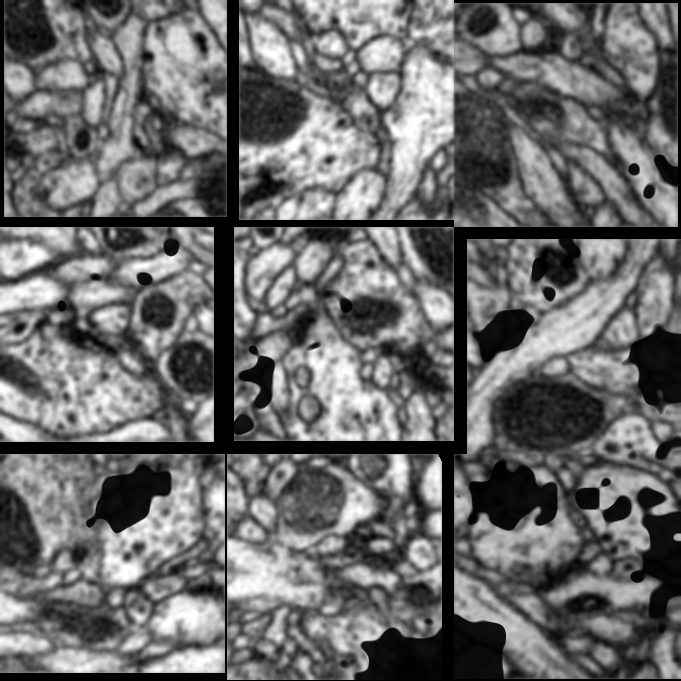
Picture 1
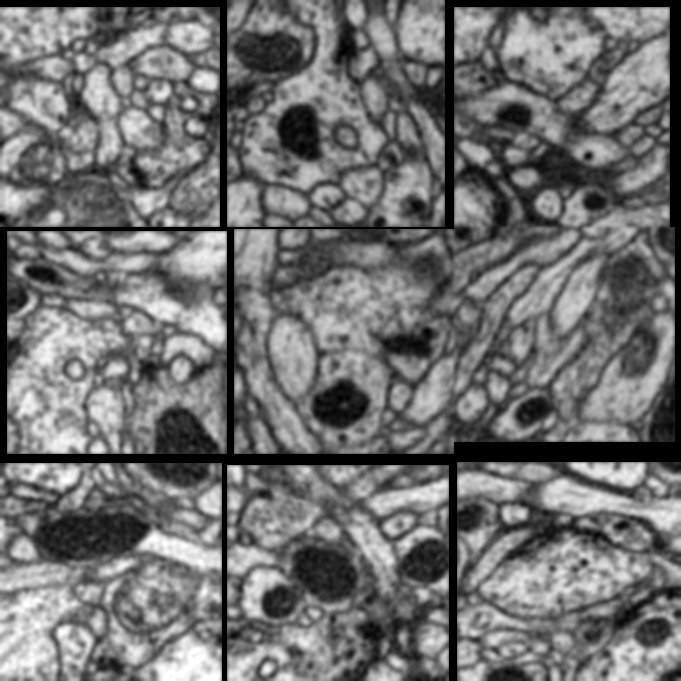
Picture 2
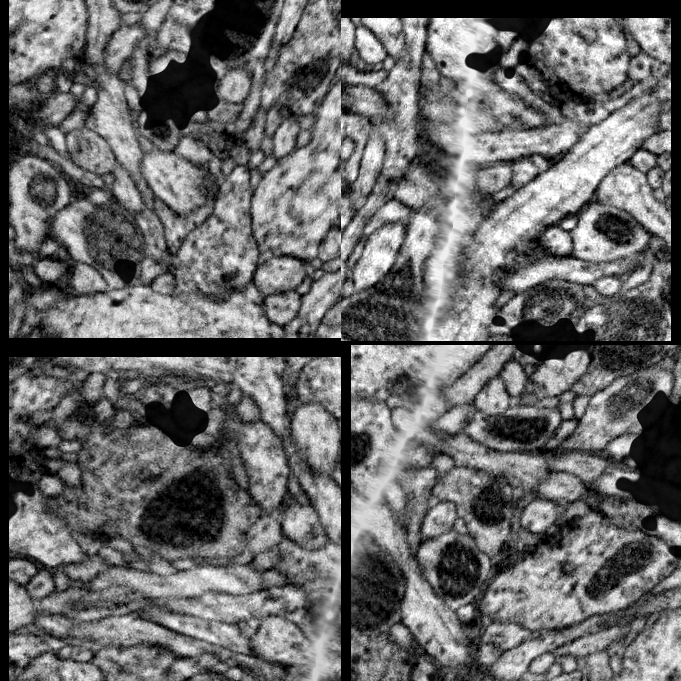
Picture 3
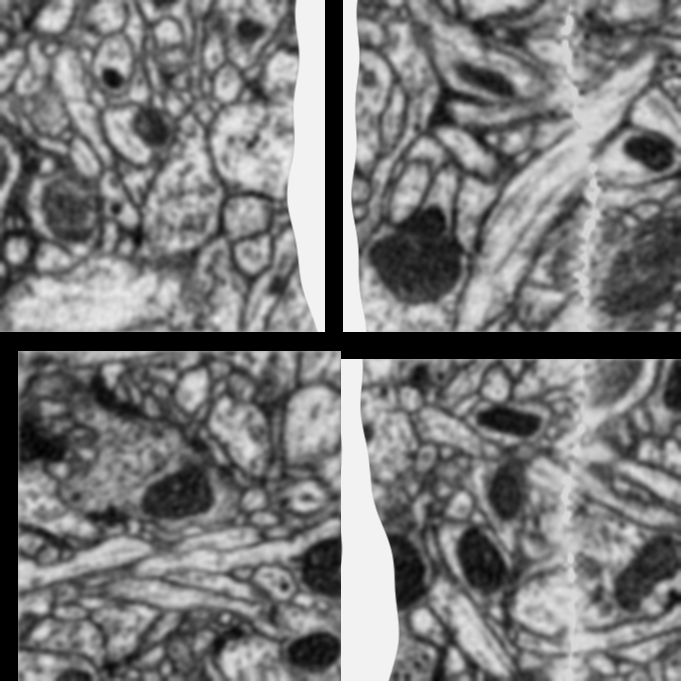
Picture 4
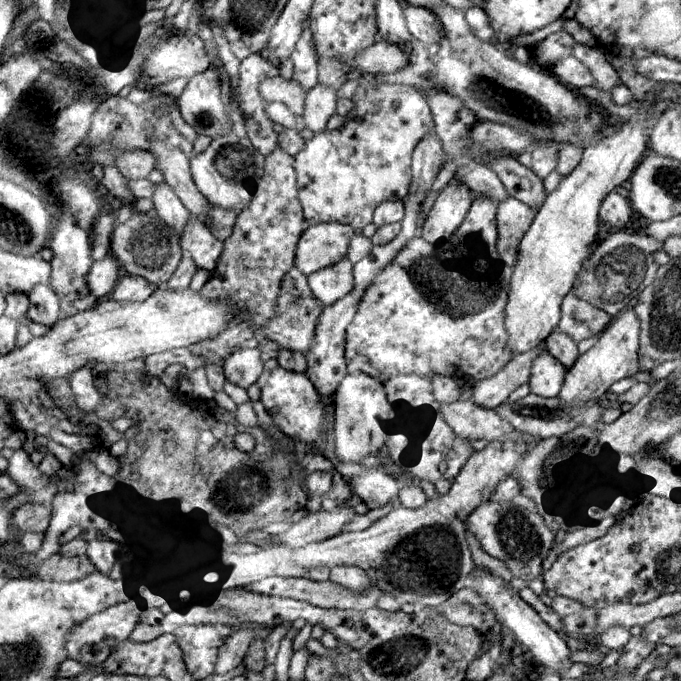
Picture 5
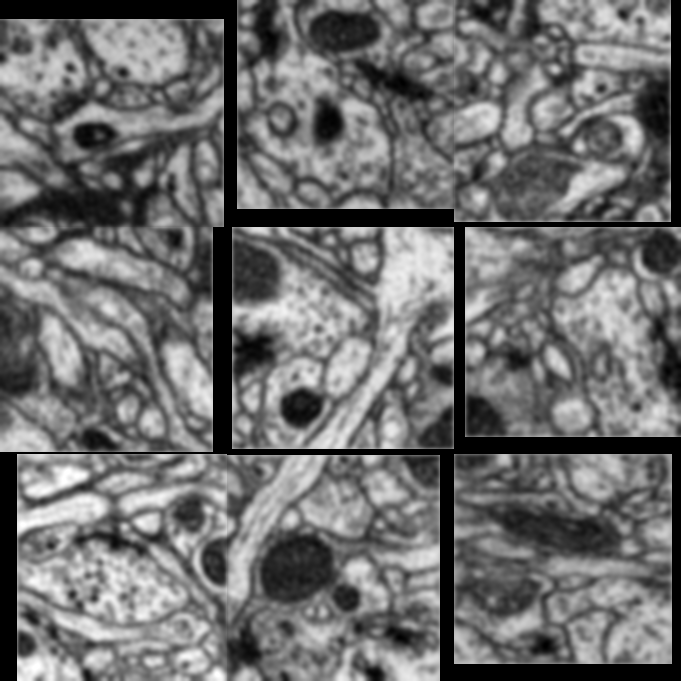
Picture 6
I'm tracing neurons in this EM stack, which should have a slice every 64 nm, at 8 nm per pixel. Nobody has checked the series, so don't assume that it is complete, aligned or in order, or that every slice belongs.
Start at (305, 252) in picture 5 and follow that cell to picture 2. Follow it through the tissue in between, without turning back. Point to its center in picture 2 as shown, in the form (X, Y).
(287, 202)

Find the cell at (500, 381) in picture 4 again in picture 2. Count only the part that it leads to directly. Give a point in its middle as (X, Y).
(473, 402)

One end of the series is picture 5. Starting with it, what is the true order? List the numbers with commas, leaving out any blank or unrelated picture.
5, 4, 3, 1, 6, 2

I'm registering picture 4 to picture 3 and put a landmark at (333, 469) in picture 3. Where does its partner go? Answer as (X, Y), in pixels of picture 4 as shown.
(335, 439)

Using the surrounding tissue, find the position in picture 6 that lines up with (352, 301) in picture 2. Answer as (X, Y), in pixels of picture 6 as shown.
(307, 308)

